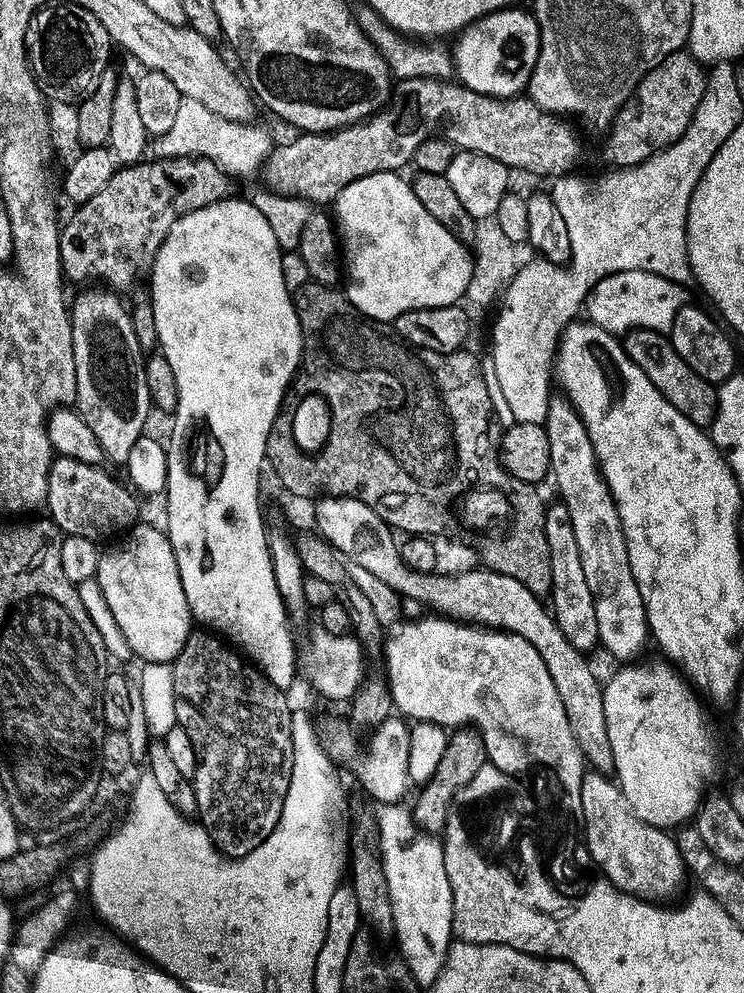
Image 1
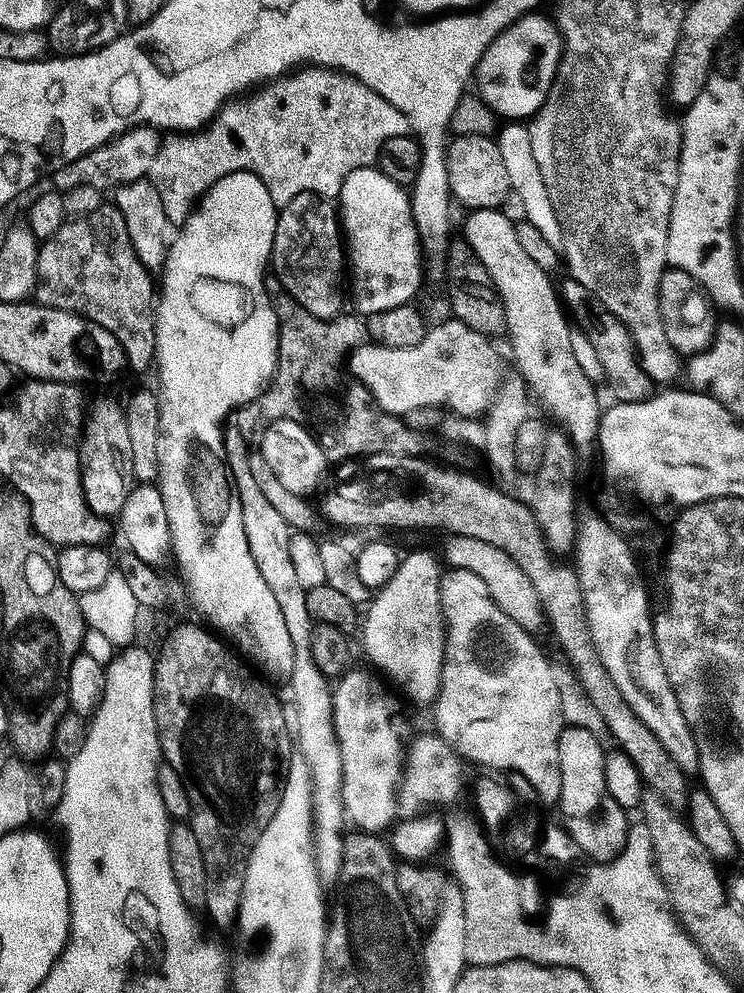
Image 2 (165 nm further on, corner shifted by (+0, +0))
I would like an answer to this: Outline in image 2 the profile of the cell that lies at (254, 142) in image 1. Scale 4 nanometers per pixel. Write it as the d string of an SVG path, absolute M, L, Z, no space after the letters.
M308 66L225 107L215 117L216 124L208 130L194 136L169 137L170 140L167 139L160 148L154 183L160 191L165 208L169 210L191 209L218 181L238 172L254 173L270 191L278 208L289 205L303 193L336 200L340 197L346 178L354 174L354 170L377 167L380 152L386 142L390 142L390 138L398 134L396 120L398 121L396 108L361 80Z

